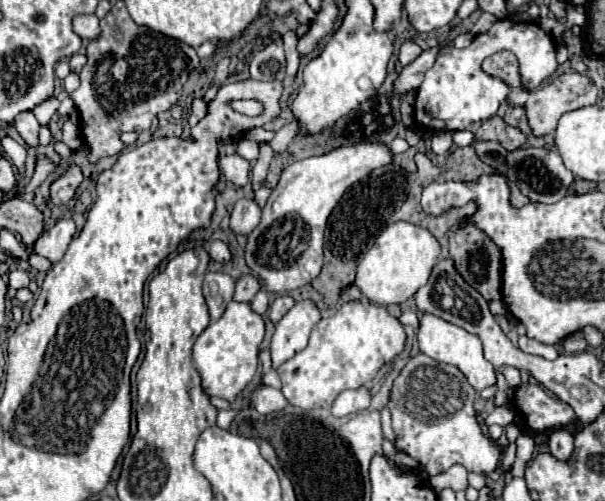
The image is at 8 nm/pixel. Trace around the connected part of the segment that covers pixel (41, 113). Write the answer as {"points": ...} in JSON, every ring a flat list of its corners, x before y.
{"points":[[51,97,51,99,43,101,41,105,37,105,37,107,33,109,33,113,35,113,35,117,37,117,37,121,39,121,41,125,47,125,47,123,51,121,53,113,57,111,57,107,59,107,59,101,57,101,55,97]]}

